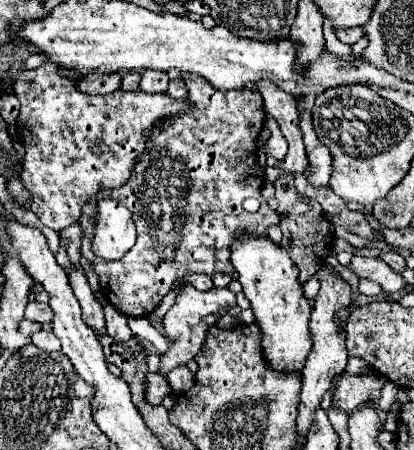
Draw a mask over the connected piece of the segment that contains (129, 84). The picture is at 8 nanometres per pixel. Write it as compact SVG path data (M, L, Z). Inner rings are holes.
M135 71L125 73L125 75L123 75L123 81L121 81L121 89L123 89L123 91L137 91L139 79L141 79L141 73L135 73Z

